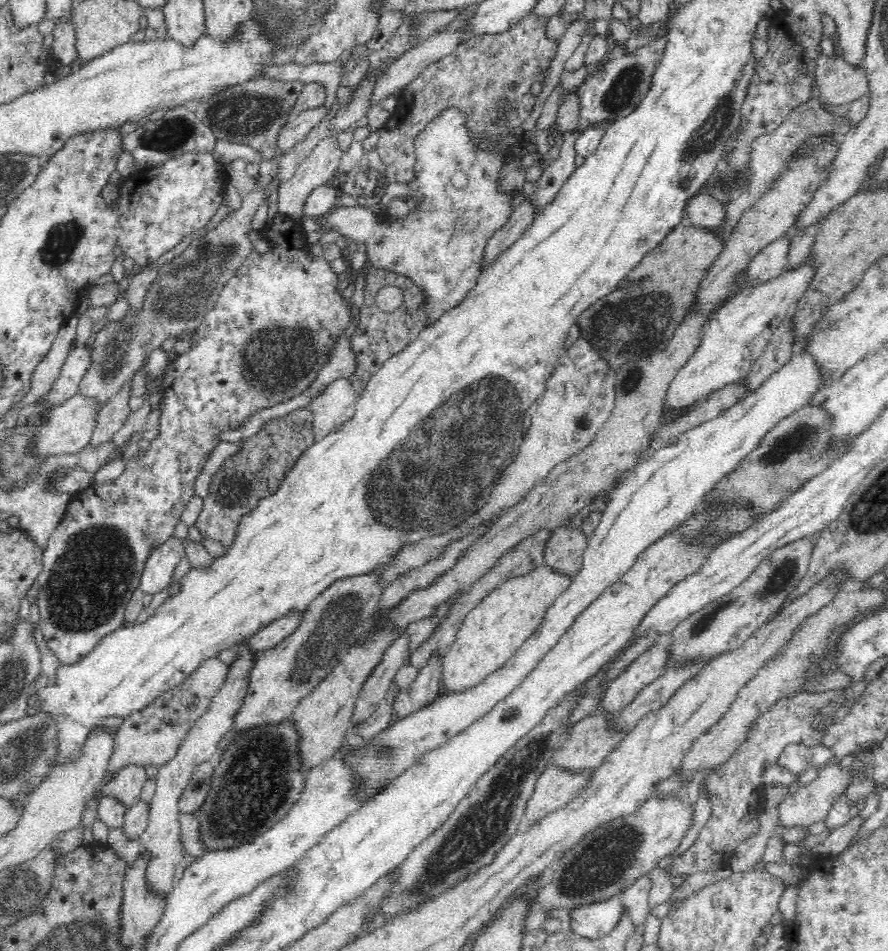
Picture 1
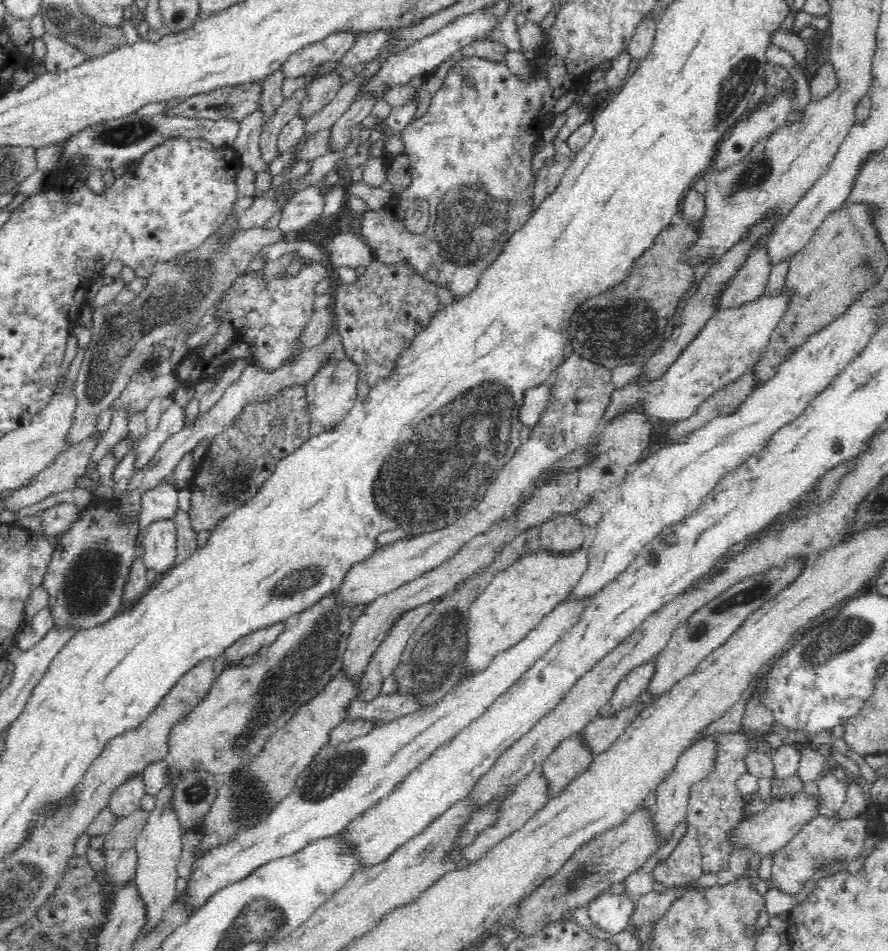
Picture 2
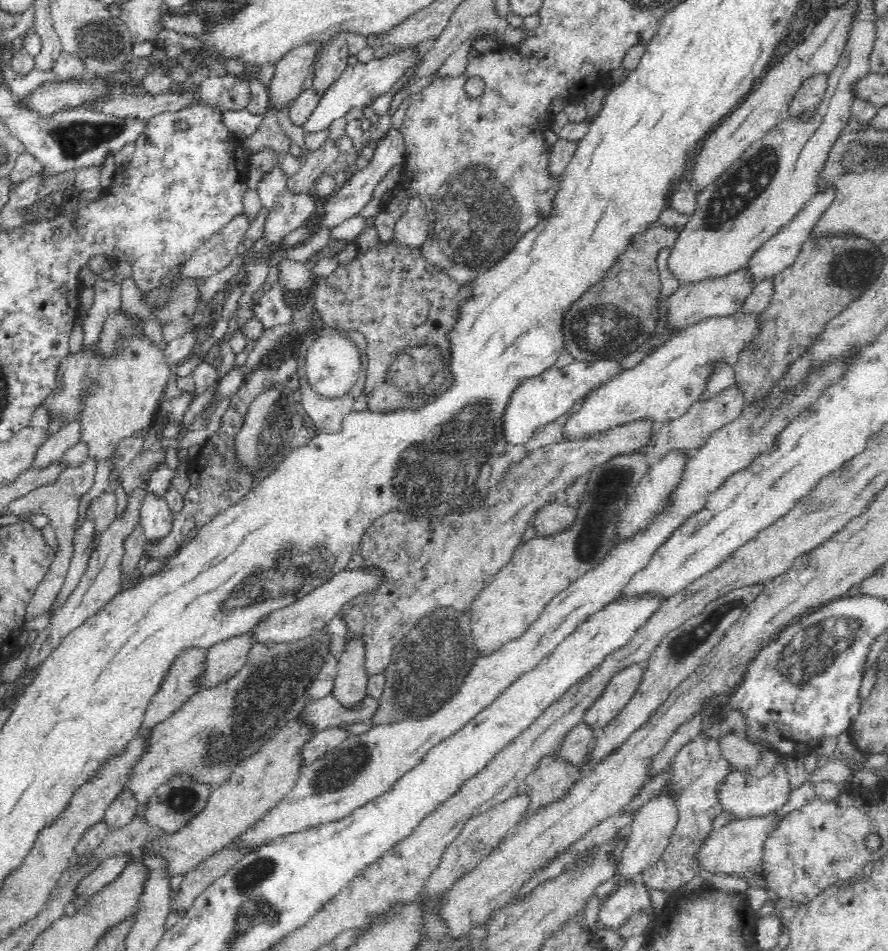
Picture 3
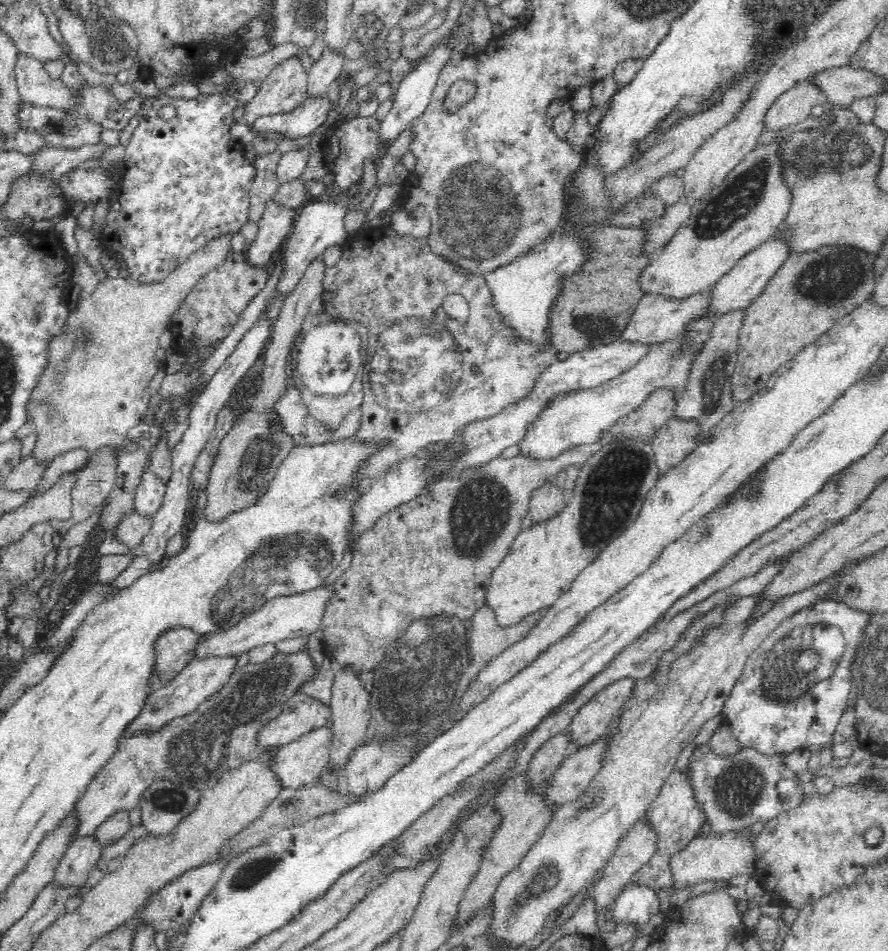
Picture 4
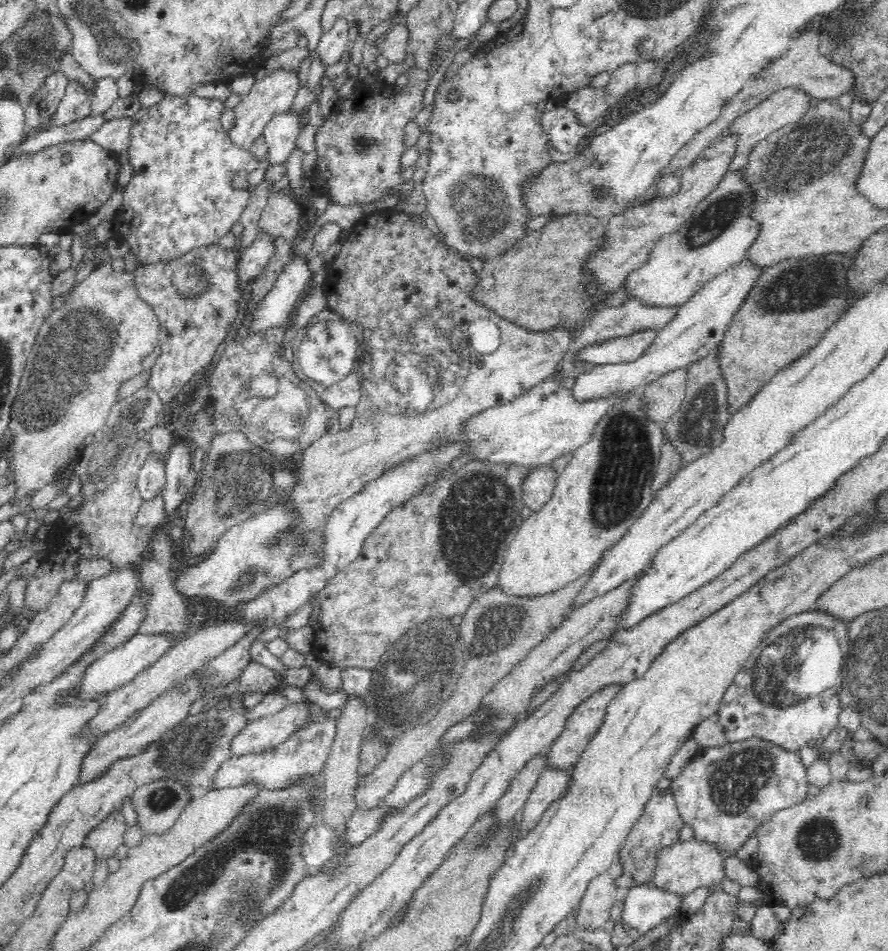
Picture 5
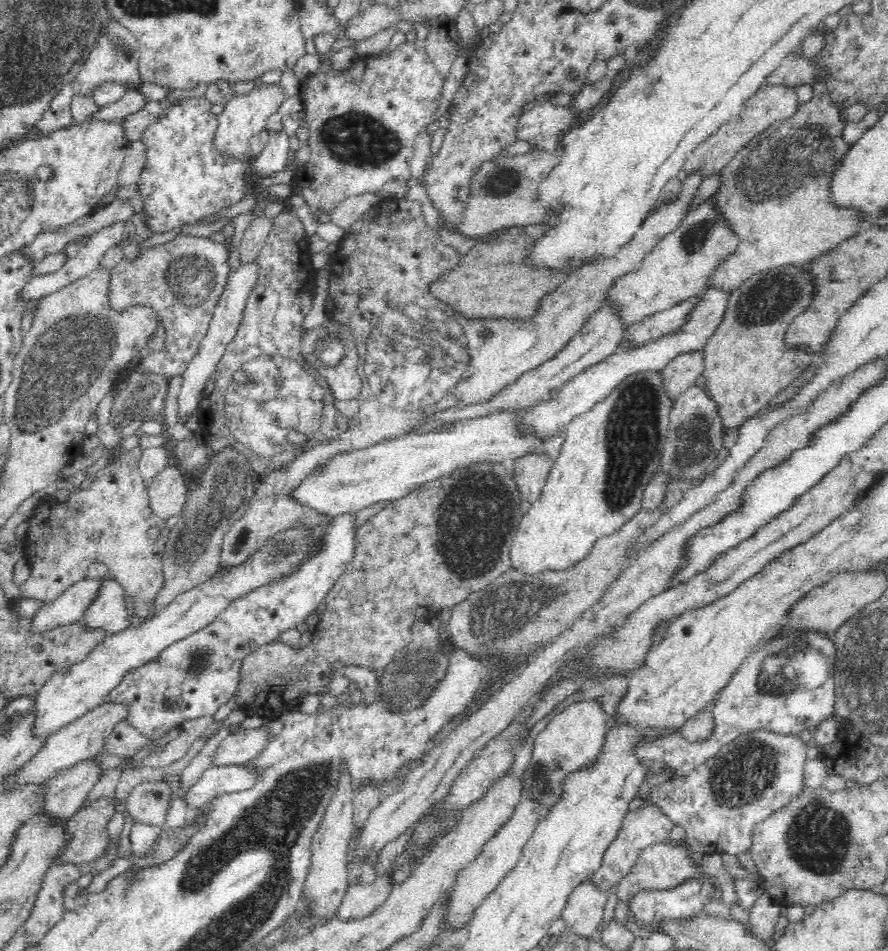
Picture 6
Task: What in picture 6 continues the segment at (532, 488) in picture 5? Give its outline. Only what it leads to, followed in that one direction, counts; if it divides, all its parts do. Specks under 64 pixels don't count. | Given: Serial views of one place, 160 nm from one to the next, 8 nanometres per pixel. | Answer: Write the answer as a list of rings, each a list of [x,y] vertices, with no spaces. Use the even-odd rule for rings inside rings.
[[[530,451],[514,459],[513,479],[519,496],[533,503],[541,493],[553,460],[544,451]]]

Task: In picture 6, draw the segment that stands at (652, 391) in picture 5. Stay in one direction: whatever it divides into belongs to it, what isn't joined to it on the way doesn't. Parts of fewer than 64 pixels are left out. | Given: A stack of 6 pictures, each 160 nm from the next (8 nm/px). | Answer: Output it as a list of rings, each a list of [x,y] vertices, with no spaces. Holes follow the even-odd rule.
[[[700,351],[680,353],[668,361],[662,373],[671,398],[676,400],[688,388],[697,384],[704,369],[704,354]]]

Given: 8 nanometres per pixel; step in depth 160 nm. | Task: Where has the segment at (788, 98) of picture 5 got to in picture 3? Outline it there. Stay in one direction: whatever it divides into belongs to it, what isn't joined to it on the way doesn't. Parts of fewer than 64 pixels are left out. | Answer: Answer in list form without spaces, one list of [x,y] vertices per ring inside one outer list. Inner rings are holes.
[[[812,75],[807,78],[800,88],[795,90],[788,105],[786,118],[797,119],[804,117],[806,112],[815,111],[820,107],[827,89],[828,75]]]

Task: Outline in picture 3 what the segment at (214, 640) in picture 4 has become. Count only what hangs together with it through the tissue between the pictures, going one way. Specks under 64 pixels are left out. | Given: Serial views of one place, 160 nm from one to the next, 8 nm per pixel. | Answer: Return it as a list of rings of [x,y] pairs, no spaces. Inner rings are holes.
[[[346,568],[331,576],[318,588],[314,588],[312,592],[308,592],[306,596],[302,596],[300,600],[296,600],[296,602],[288,606],[272,610],[268,616],[260,618],[256,622],[256,626],[248,634],[252,634],[251,640],[254,643],[291,643],[300,639],[312,641],[312,636],[326,628],[330,620],[339,615],[341,608],[344,607],[348,600],[358,598],[364,592],[376,590],[380,581],[381,572],[379,570],[363,570],[362,568],[350,570]]]

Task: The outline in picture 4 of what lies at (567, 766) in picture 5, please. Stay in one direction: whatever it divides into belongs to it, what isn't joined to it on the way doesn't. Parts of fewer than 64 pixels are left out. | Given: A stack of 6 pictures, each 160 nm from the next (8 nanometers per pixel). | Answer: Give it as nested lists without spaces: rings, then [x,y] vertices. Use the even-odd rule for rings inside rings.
[[[624,678],[609,684],[578,710],[566,732],[572,750],[604,738],[611,718],[630,696],[634,681]]]

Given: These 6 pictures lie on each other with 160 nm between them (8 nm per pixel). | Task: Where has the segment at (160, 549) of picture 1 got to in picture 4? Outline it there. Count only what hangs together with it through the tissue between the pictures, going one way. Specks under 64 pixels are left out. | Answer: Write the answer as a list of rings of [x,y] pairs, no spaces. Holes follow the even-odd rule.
[[[144,470],[138,488],[135,488],[135,510],[140,511],[140,513],[144,515],[152,513],[153,516],[162,502],[164,493],[164,479],[160,478],[160,476],[152,471]]]

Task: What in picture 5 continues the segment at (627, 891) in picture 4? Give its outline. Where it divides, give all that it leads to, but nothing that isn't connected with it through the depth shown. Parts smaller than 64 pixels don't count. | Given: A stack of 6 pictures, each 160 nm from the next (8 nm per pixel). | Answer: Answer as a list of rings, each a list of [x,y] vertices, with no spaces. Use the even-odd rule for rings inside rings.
[[[642,882],[633,886],[625,896],[621,922],[643,935],[681,912],[683,897]]]

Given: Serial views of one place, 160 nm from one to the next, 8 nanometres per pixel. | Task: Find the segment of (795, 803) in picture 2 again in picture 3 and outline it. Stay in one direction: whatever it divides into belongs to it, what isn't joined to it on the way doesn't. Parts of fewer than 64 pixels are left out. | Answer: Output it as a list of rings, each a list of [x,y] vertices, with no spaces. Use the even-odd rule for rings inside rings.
[[[776,810],[776,812],[770,812],[768,816],[752,816],[746,820],[731,821],[726,826],[710,830],[695,854],[695,862],[700,871],[733,876],[743,876],[744,873],[751,872],[761,874],[764,842],[770,831],[776,828],[778,817]]]

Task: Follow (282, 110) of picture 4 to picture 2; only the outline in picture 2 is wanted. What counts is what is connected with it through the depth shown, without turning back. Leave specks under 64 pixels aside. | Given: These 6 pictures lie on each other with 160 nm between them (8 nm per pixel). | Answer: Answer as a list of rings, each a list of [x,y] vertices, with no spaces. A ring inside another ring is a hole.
[[[334,32],[334,34],[291,54],[280,68],[283,78],[309,77],[313,68],[317,68],[324,62],[342,59],[354,44],[356,36],[351,32]]]

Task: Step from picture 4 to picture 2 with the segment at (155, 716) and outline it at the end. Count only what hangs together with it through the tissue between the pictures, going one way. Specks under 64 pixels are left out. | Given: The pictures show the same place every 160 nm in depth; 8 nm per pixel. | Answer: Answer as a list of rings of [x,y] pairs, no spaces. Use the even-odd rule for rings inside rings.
[[[277,623],[238,638],[231,645],[228,645],[221,655],[222,665],[225,669],[239,665],[246,657],[258,653],[262,646],[270,646],[284,631],[284,624]]]

